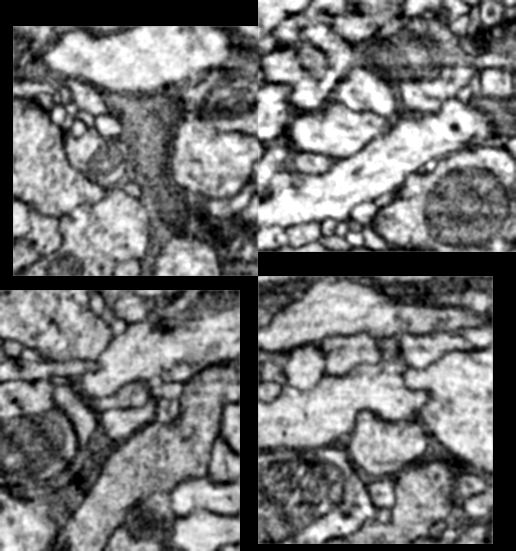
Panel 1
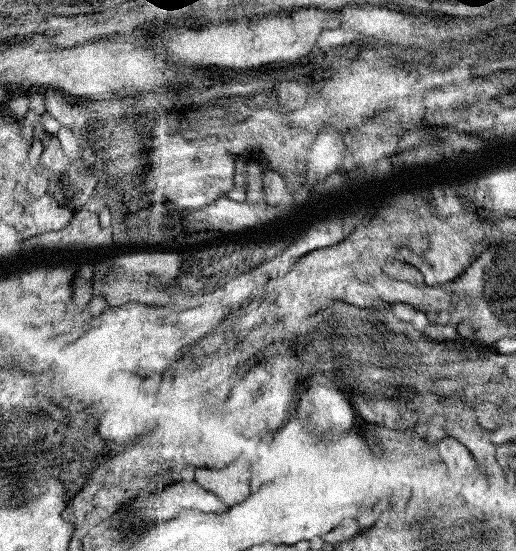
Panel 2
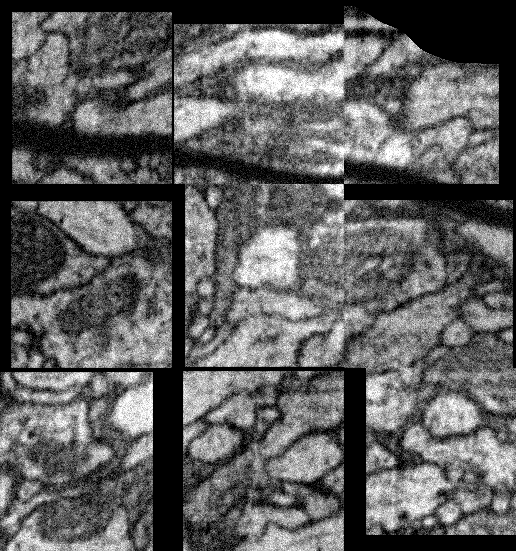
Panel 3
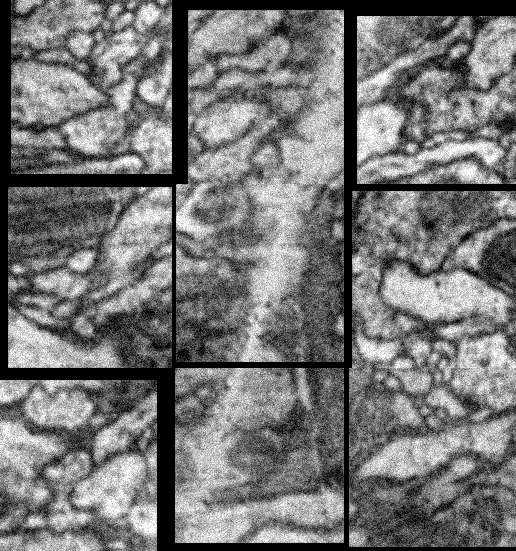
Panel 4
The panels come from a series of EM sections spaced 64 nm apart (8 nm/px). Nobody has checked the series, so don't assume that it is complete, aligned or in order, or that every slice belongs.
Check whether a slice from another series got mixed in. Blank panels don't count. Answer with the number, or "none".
none

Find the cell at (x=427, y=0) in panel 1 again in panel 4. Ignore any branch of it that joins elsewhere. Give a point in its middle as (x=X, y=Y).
(x=81, y=260)

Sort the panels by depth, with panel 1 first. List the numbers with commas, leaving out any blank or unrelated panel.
1, 2, 3, 4

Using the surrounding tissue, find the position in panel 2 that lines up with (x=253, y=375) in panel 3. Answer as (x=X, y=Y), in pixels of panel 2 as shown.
(x=139, y=357)

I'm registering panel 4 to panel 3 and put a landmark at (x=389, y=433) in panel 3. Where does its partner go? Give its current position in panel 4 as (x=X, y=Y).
(x=147, y=116)

